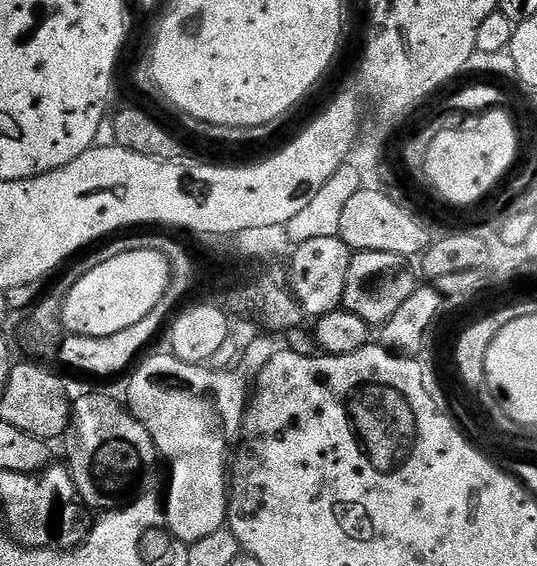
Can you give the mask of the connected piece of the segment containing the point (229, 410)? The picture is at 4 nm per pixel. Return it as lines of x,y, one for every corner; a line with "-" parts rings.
170,353
152,355
149,359
139,360
128,383
128,410
135,419
142,421
142,425
146,425
146,433
150,433
161,460
165,464
172,463
168,503
166,499
168,530
185,545
202,541
202,537
221,530
228,522
230,448
240,434
250,402
250,379
240,371
215,371
214,368
212,365
190,365
186,361
178,361
178,357

